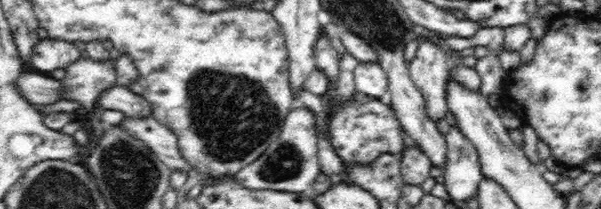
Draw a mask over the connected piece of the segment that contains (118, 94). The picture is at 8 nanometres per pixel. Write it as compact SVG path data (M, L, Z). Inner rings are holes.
M114 86L100 93L97 103L103 110L122 111L126 118L151 116L150 104L144 99L144 96L122 86Z

